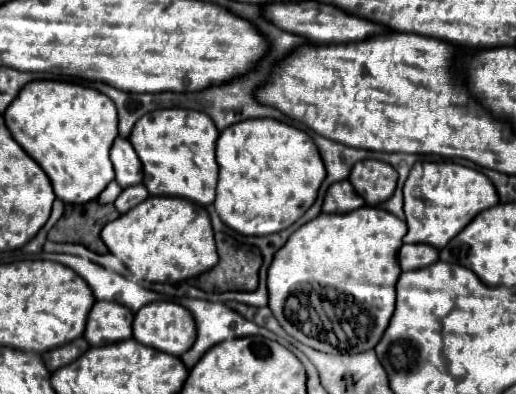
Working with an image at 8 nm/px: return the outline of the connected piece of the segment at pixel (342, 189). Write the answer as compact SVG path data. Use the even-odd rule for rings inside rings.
M339 181L331 185L325 193L323 213L349 213L363 207L365 201L355 193L349 181Z

